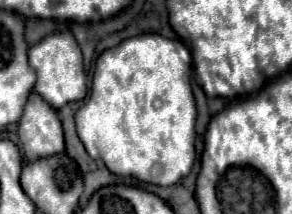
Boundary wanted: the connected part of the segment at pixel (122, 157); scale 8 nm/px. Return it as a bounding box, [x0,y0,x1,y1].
[76,33,196,185]

